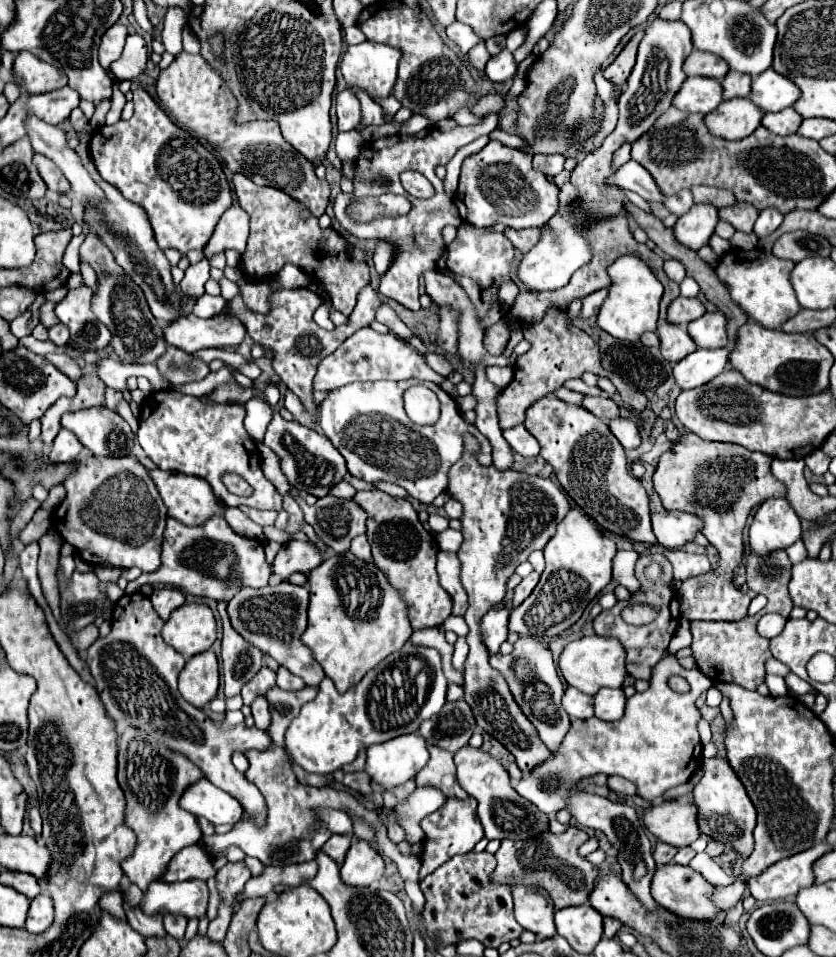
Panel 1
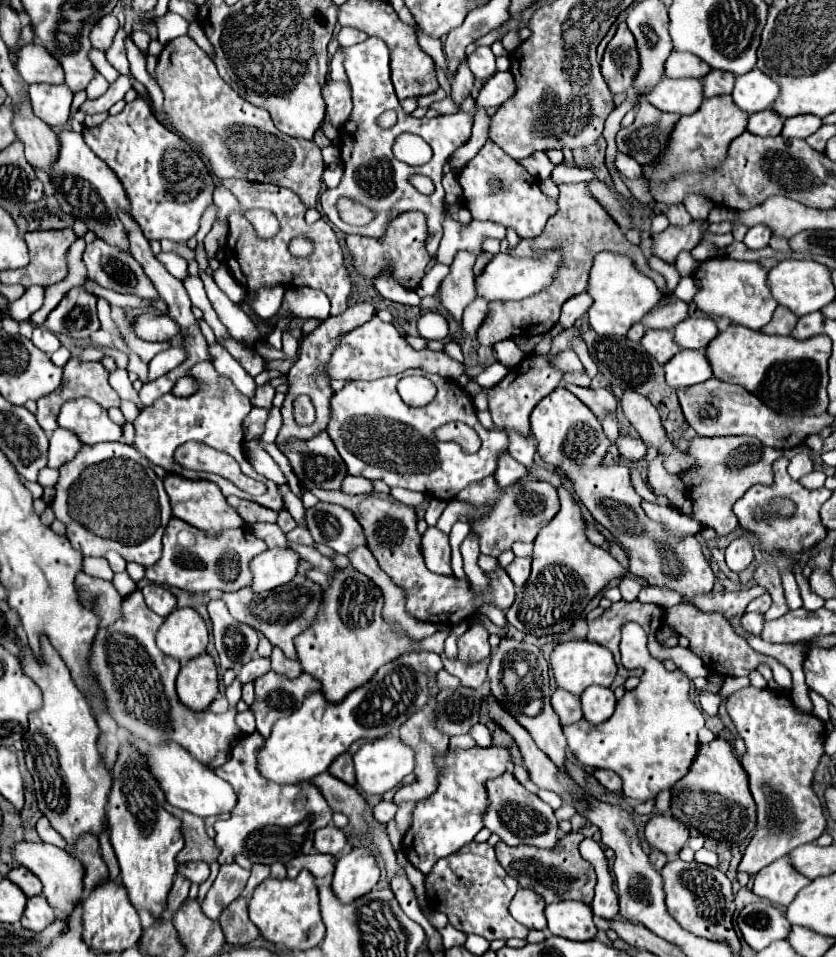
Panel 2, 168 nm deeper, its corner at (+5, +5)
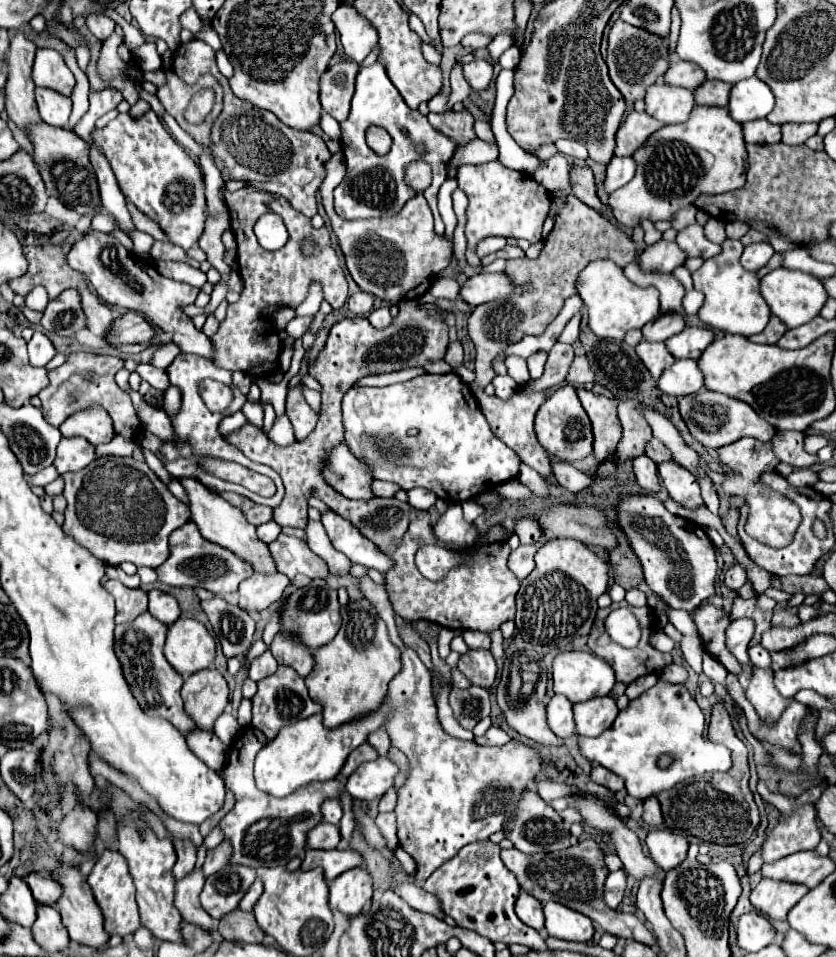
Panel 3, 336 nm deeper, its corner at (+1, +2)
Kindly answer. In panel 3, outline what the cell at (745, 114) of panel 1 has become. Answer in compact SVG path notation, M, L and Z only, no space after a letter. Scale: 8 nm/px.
M694 106L686 122L660 128L632 158L638 164L636 176L626 186L614 190L608 200L616 220L630 228L638 226L640 218L652 222L670 220L674 212L694 204L698 194L736 190L746 180L742 124L730 116L728 108Z

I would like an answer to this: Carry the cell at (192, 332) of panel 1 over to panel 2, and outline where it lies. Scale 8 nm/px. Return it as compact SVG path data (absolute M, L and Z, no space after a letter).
M144 313L134 319L132 327L142 341L170 341L178 335L178 325L168 315Z

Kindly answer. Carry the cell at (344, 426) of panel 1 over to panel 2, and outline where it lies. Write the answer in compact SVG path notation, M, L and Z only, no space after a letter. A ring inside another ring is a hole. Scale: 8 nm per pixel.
M408 369L404 373L398 373L392 377L382 377L376 381L348 383L344 389L334 393L334 397L332 397L332 417L330 417L326 431L332 437L350 475L360 475L360 477L366 477L372 481L378 479L378 481L384 481L388 487L404 487L404 489L412 489L412 491L422 491L430 497L450 501L470 483L476 483L488 475L494 475L494 471L498 467L498 457L508 449L510 441L506 439L504 431L488 431L478 423L472 397L468 393L464 393L464 389L460 385L454 383L454 387L452 387L450 379L442 379L438 375L426 375L438 389L434 401L428 403L426 407L408 407L396 391L396 383L406 375L426 375L426 373L422 369ZM448 421L462 421L468 427L474 427L474 431L482 439L482 447L474 455L468 455L466 451L462 451L462 447L458 447L458 443L438 441L432 431Z

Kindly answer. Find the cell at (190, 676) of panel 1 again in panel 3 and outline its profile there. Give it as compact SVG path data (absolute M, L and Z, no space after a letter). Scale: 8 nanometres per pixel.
M216 668L198 670L184 680L184 710L202 730L212 730L214 720L228 704L228 684Z

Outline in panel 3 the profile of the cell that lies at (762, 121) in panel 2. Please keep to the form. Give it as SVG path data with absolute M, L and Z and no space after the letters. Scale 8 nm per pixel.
M766 118L744 124L744 138L750 144L774 144L780 142L780 126L770 124Z

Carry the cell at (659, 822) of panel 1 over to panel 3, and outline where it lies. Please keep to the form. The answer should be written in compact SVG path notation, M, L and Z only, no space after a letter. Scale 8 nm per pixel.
M658 828L650 830L646 836L646 844L648 844L652 860L664 872L678 866L686 858L686 852L688 852L688 840L670 830L658 830Z

